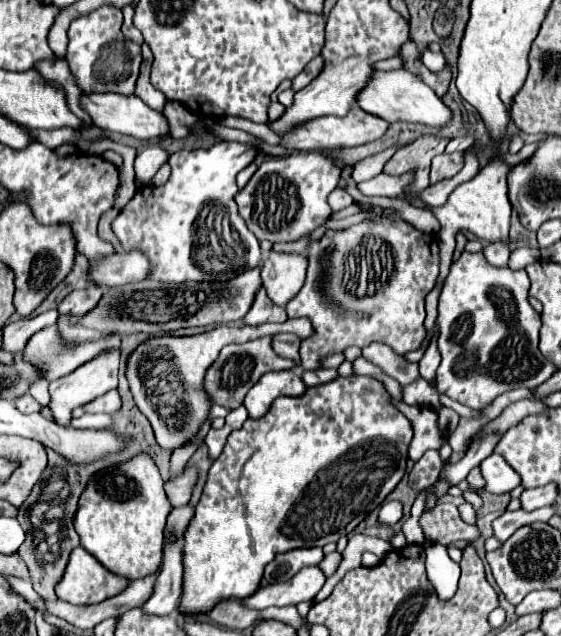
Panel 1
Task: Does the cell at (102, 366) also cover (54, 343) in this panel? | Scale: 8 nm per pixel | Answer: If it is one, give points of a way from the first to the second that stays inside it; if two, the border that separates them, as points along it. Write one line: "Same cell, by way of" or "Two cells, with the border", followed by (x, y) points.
Two cells, with the border (50, 382), (61, 379), (65, 375), (70, 375), (79, 367), (85, 365), (85, 363), (102, 355), (102, 352), (119, 349)

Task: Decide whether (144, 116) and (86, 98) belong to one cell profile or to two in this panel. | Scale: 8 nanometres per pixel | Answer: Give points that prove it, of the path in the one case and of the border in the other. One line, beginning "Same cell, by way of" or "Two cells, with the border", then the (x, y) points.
Same cell, by way of (95, 111)

